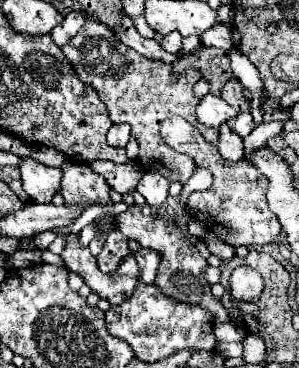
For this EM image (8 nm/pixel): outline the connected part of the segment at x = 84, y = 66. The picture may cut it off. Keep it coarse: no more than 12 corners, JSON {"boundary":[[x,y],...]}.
{"boundary":[[96,20],[62,52],[128,122],[140,166],[184,184],[196,164],[162,142],[160,124],[196,120],[202,74],[122,46]]}

